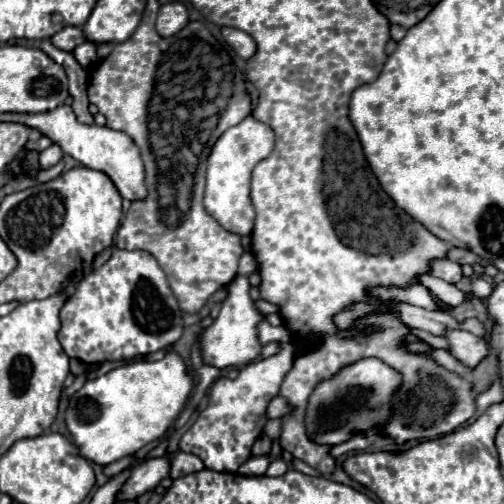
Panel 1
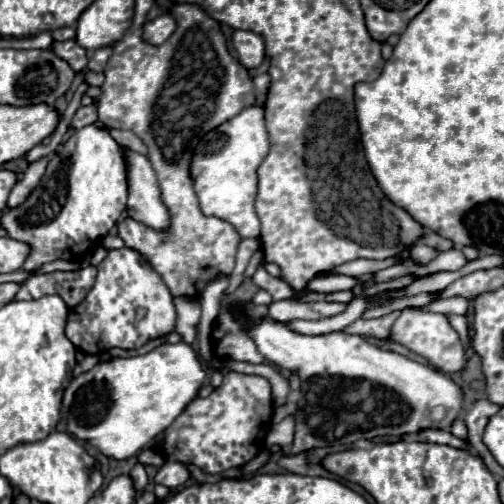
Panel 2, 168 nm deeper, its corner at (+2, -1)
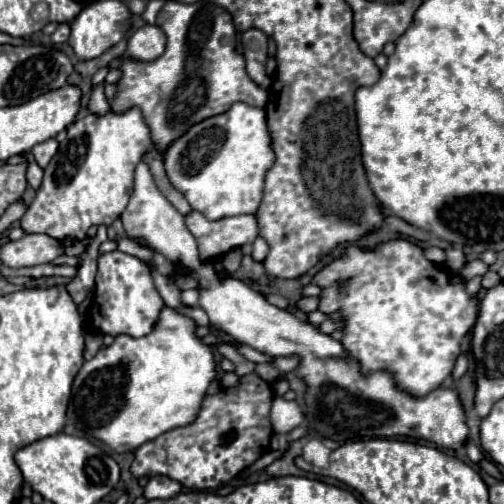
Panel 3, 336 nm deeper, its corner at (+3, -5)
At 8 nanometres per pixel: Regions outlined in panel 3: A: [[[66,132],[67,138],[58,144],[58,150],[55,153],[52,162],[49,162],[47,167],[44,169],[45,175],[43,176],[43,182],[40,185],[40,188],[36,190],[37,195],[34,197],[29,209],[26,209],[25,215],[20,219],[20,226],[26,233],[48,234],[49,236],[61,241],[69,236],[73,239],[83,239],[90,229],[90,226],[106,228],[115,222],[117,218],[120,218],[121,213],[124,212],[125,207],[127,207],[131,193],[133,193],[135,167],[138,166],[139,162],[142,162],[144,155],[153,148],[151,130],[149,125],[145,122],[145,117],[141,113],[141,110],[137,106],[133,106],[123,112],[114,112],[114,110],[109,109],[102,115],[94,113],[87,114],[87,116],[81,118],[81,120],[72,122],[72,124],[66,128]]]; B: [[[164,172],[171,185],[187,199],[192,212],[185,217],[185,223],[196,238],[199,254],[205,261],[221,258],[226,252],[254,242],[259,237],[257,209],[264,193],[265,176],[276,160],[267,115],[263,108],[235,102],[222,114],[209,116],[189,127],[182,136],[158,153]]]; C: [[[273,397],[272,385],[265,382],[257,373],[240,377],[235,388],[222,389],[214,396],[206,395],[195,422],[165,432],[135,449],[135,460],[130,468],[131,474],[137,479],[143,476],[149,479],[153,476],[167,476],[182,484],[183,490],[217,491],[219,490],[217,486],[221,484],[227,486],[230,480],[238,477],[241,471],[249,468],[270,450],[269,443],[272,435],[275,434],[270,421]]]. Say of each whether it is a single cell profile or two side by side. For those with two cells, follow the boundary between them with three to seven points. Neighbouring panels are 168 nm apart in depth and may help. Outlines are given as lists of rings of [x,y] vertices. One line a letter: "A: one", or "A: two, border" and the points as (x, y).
A: one
B: two, border (192, 211), (199, 211), (209, 220), (229, 215), (238, 215), (240, 213), (255, 214)
C: one

